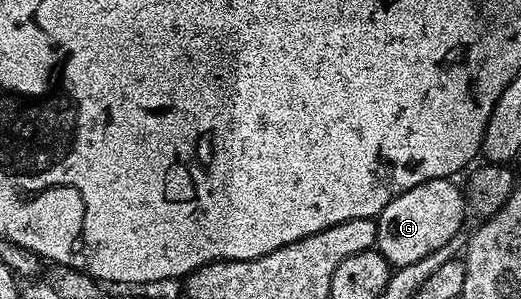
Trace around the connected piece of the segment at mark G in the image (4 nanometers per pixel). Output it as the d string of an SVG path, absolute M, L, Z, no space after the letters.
M444 177L431 179L427 183L419 183L419 187L411 187L403 191L375 219L377 223L377 252L387 259L390 267L415 263L423 259L423 255L431 255L438 247L443 247L452 237L462 232L461 224L467 218L467 197L457 186L456 180Z

